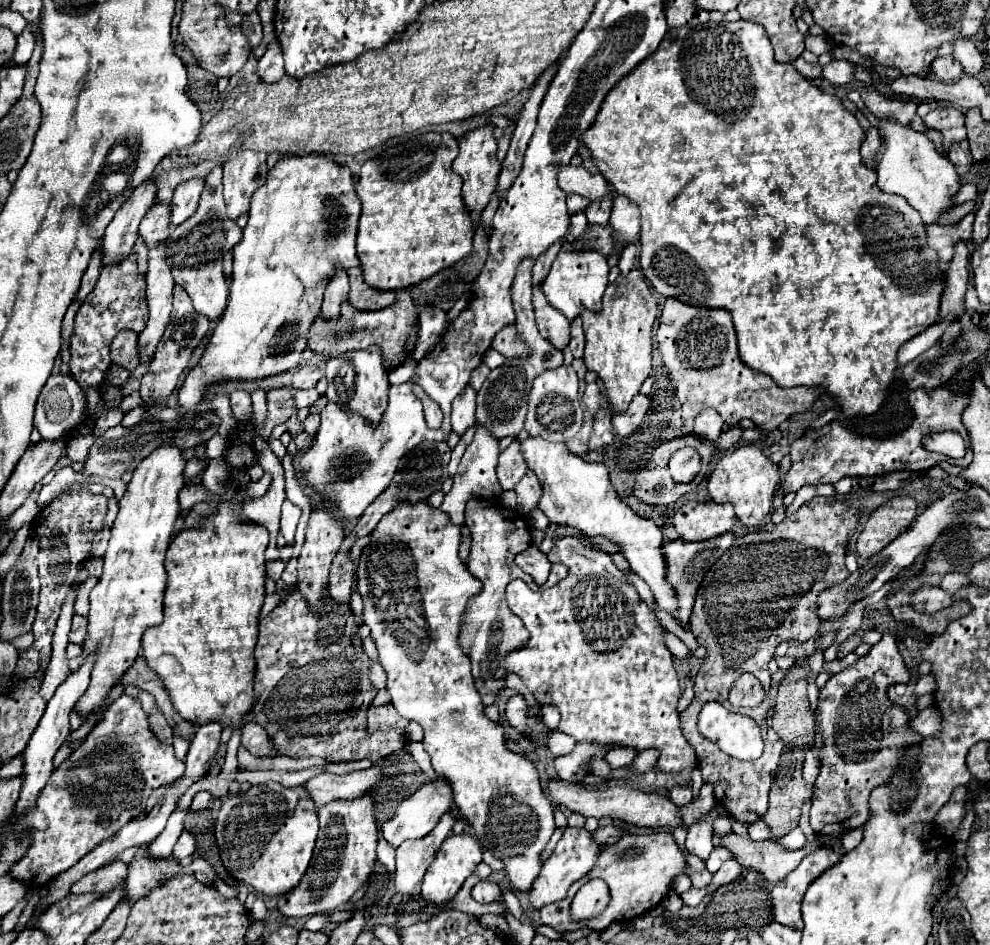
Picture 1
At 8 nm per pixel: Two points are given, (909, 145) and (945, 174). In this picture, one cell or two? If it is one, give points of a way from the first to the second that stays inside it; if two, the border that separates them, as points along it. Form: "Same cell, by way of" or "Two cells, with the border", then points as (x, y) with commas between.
Same cell, by way of (923, 154)

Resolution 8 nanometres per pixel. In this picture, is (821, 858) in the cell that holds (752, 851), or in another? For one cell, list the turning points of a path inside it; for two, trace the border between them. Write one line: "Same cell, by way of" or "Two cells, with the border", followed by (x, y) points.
Two cells, with the border (776, 882), (795, 870), (810, 851), (813, 851), (816, 847), (824, 846), (826, 843)

